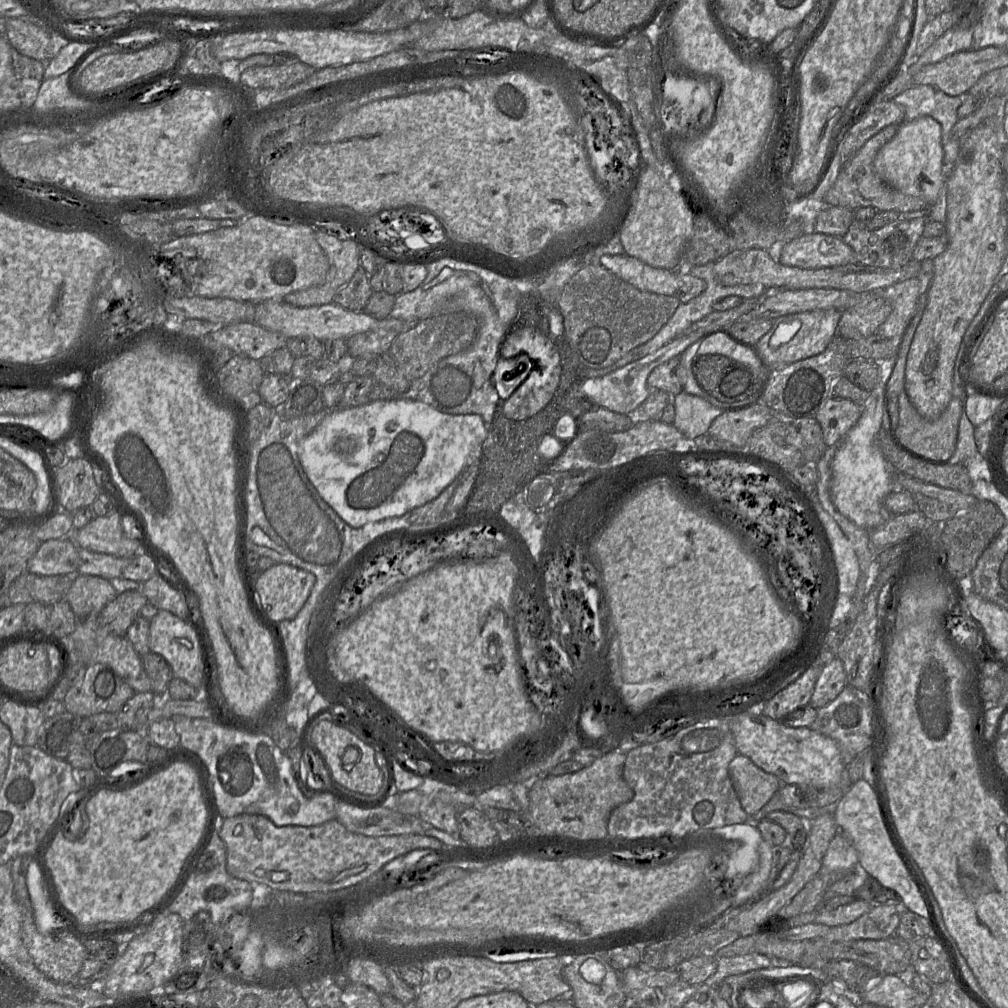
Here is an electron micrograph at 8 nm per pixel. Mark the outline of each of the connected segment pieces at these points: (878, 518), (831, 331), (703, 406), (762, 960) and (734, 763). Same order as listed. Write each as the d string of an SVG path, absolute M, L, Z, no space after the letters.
M895 343L894 355L890 359L879 361L879 382L870 391L870 395L862 408L862 413L856 424L849 430L844 439L837 445L836 453L832 460L831 477L831 500L837 510L852 521L857 526L873 530L879 525L885 523L892 515L885 509L884 499L895 488L894 470L886 461L882 452L877 446L877 435L881 430L882 418L886 407L886 397L888 394L887 382L891 376L892 370L896 364L897 347Z
M836 309L813 310L780 316L771 329L756 343L771 368L786 366L822 353L838 333L841 312Z
M684 391L672 397L672 403L675 409L673 425L683 434L684 443L706 434L712 421L724 412L701 397Z
M750 953L733 957L718 957L716 972L705 984L717 987L725 978L772 966L772 960L763 954Z
M742 754L730 762L728 772L742 808L749 816L757 813L783 785L775 775L765 772Z

